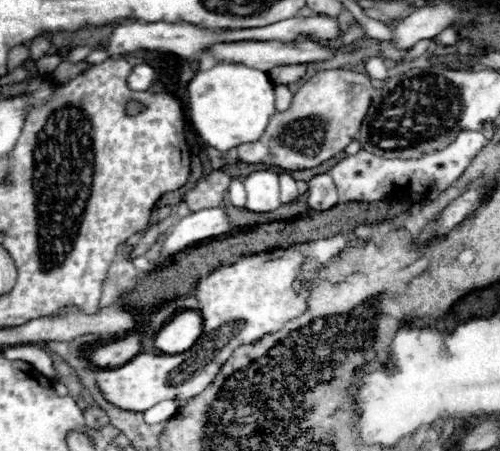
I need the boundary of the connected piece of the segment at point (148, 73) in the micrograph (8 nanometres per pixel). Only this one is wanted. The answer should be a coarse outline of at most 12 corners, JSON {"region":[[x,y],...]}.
{"region":[[147,63],[132,68],[128,86],[148,90],[156,79],[155,70]]}

